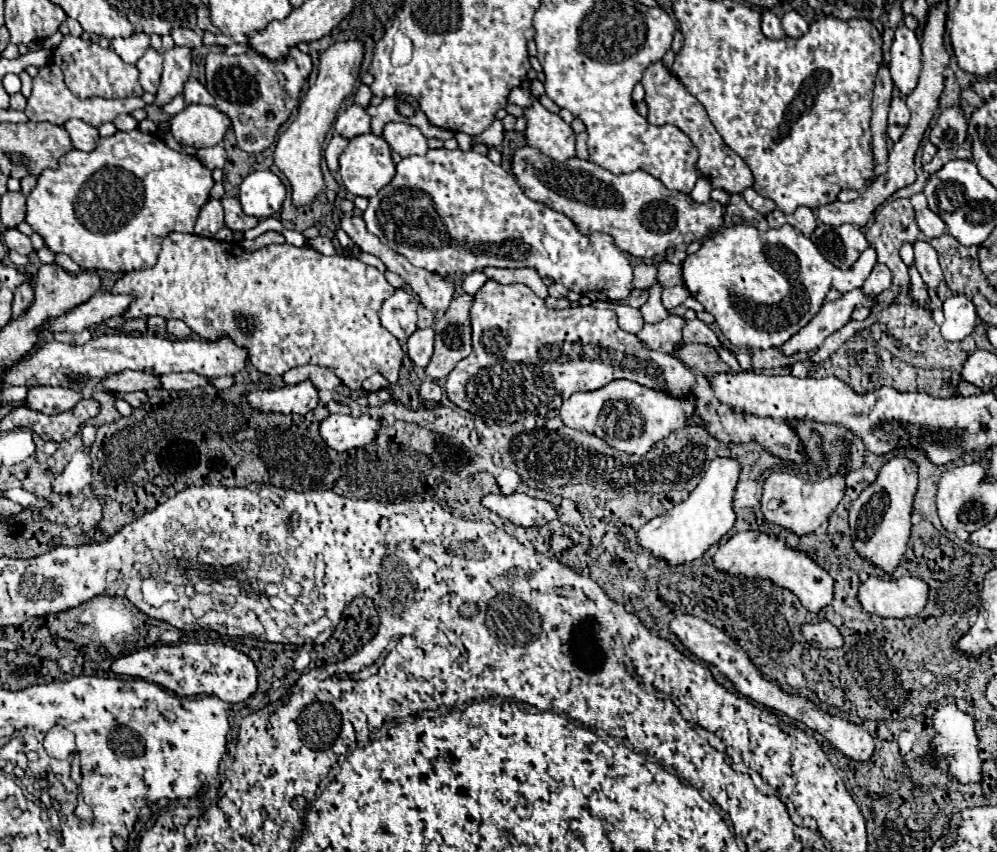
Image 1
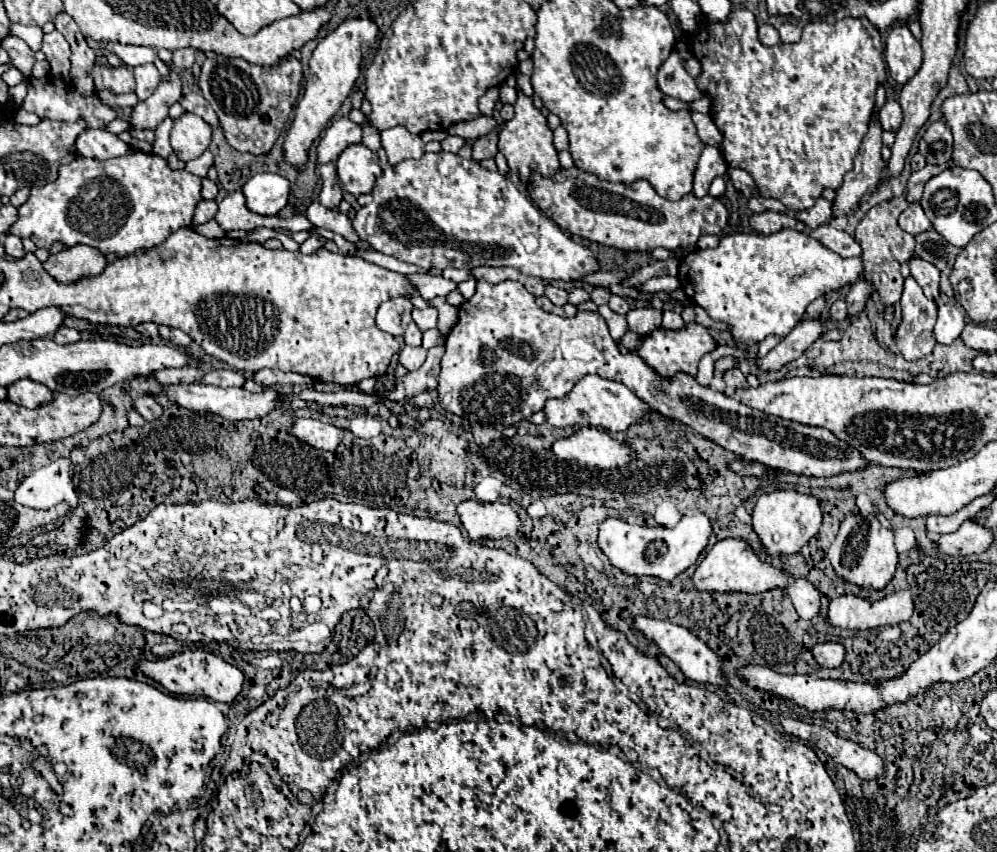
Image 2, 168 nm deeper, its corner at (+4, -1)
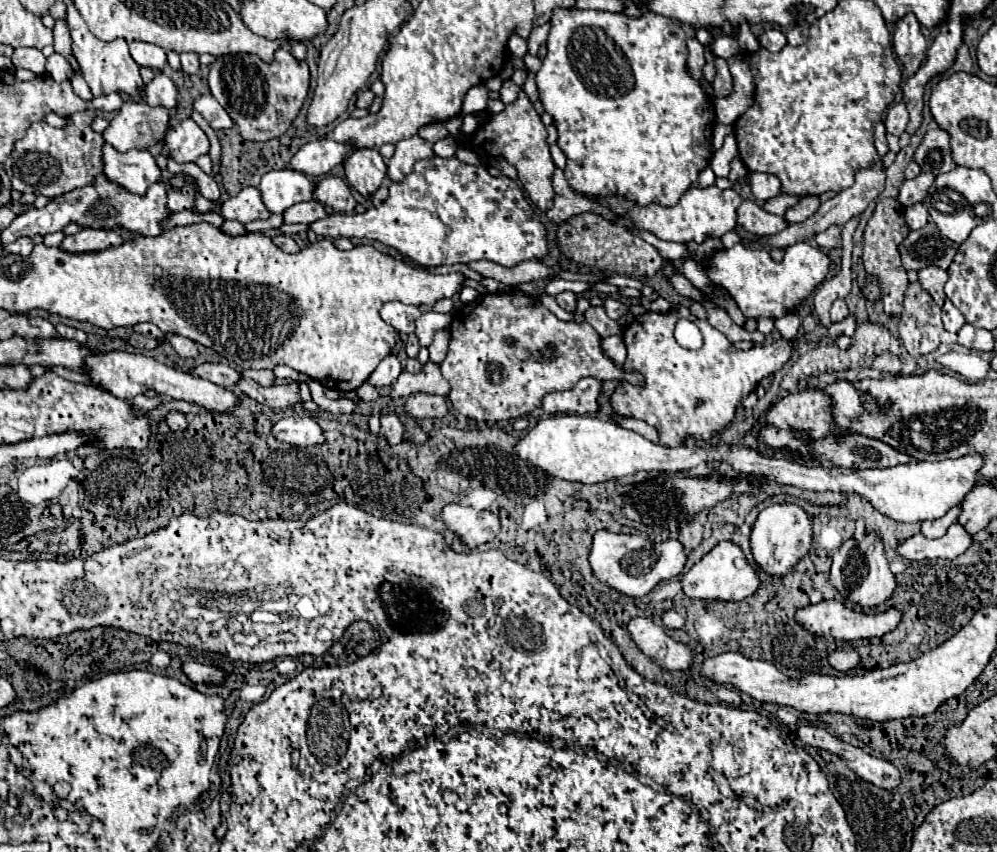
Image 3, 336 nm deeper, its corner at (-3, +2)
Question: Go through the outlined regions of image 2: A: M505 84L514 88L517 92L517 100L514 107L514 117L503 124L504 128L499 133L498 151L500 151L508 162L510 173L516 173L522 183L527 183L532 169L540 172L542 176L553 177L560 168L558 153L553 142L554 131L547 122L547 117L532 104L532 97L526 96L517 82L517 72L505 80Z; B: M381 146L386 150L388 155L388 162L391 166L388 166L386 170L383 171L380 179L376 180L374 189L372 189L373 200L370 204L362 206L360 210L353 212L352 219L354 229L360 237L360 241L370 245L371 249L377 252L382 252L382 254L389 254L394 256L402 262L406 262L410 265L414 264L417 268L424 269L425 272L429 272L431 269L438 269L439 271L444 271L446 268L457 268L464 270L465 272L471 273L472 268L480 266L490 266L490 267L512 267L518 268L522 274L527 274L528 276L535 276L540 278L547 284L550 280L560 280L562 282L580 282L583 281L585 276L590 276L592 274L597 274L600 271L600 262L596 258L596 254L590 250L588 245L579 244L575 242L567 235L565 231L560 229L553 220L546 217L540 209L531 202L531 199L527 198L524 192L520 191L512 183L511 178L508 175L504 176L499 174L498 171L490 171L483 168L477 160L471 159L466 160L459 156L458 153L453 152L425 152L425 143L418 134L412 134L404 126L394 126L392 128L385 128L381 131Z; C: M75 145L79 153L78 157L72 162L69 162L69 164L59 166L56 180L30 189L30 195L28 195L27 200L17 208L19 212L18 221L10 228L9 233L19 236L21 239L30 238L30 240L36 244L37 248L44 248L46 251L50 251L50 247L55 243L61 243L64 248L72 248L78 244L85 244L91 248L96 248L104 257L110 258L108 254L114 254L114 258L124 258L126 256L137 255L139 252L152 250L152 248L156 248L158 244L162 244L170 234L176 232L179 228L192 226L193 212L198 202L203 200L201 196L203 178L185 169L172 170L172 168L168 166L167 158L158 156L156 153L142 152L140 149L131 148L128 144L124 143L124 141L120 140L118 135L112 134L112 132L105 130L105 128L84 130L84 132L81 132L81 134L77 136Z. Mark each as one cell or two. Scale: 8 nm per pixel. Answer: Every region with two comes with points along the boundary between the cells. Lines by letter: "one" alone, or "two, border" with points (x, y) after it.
A: one
B: two, border (425, 152), (419, 157), (401, 159), (391, 165)
C: two, border (129, 147), (121, 155), (107, 159), (79, 155)

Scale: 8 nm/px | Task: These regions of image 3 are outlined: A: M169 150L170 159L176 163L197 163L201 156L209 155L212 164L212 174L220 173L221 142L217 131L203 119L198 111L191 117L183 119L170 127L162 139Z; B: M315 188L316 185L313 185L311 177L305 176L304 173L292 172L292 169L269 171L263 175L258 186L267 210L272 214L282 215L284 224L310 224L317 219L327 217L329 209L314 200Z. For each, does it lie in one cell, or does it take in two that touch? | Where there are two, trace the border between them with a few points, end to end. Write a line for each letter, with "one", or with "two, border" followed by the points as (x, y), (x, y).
A: two, border (189, 118), (208, 139), (208, 153)
B: two, border (313, 200), (291, 204), (281, 214)

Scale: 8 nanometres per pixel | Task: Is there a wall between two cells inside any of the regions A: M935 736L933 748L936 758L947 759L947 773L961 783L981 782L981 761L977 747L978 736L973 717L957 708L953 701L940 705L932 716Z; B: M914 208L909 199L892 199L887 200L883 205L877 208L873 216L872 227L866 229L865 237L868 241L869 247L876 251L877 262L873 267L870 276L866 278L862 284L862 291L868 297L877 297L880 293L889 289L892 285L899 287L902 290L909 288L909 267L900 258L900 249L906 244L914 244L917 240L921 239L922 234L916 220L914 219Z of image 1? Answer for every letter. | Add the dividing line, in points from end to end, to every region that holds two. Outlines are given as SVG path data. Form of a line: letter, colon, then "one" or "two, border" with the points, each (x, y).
A: one
B: two, border (877, 262), (881, 262), (891, 273), (891, 282), (893, 284)

